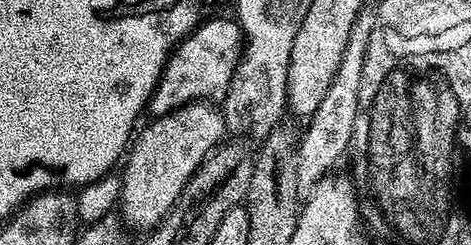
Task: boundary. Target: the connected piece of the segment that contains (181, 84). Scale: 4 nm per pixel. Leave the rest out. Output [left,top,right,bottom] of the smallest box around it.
[150,16,244,115]

